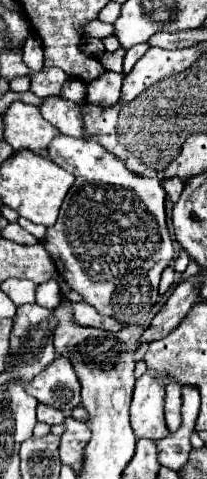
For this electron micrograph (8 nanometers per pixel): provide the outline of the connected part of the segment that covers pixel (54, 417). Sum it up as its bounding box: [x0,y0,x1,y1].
[37,404,65,424]

